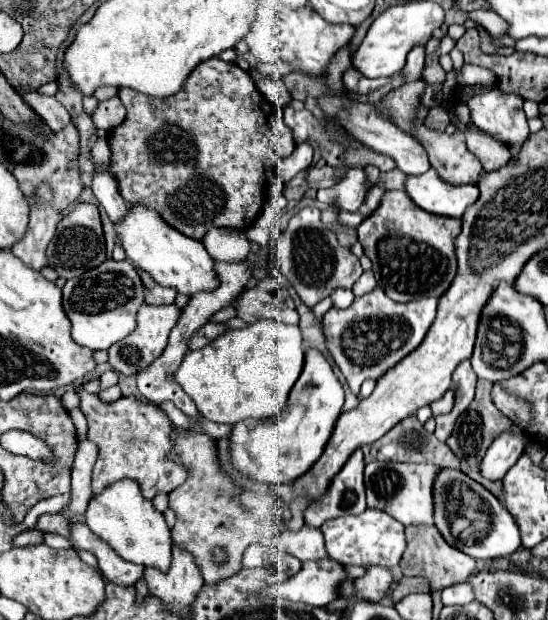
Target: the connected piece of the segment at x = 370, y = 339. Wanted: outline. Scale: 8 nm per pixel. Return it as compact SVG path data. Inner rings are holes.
M374 287L370 293L356 297L348 309L332 307L324 315L322 331L326 337L326 349L340 367L354 395L358 395L364 379L382 377L390 367L394 367L422 343L432 319L436 317L436 305L436 297L396 303L380 287Z

